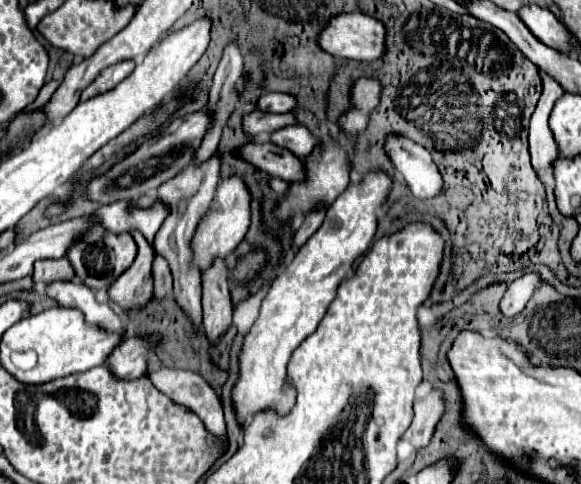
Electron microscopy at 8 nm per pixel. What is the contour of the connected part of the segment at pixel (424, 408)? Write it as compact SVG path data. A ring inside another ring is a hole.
M432 390L428 398L414 402L414 420L404 432L404 438L414 444L414 448L426 448L430 438L446 412L442 390Z

